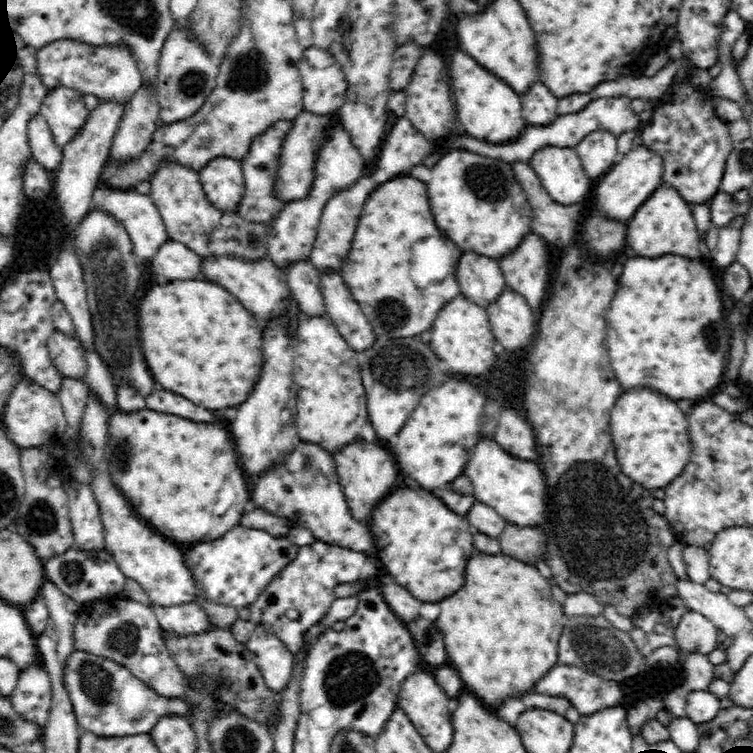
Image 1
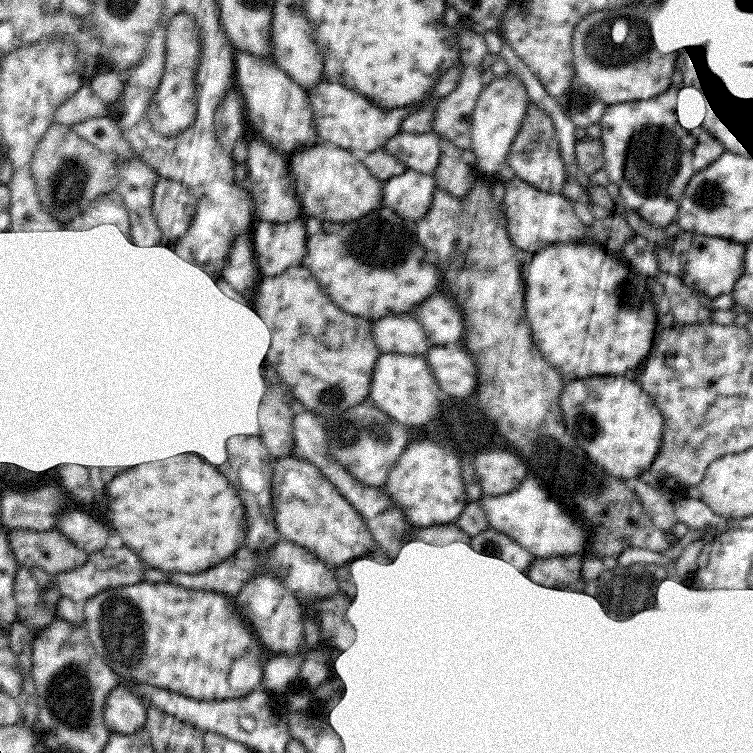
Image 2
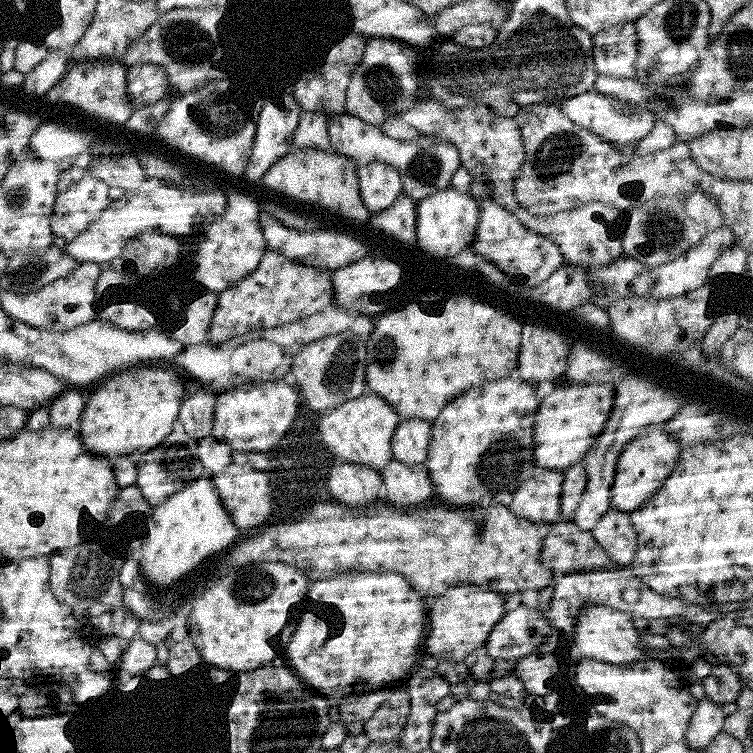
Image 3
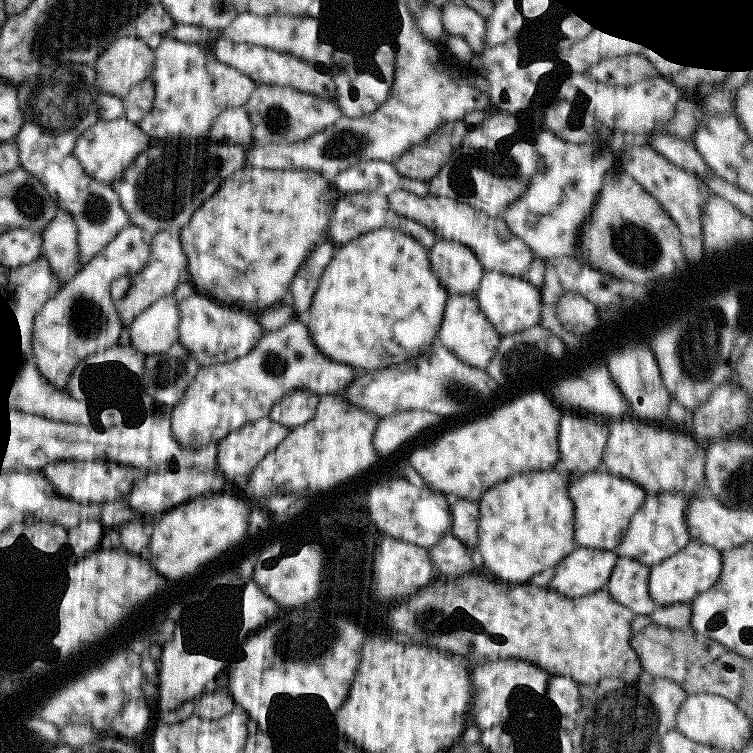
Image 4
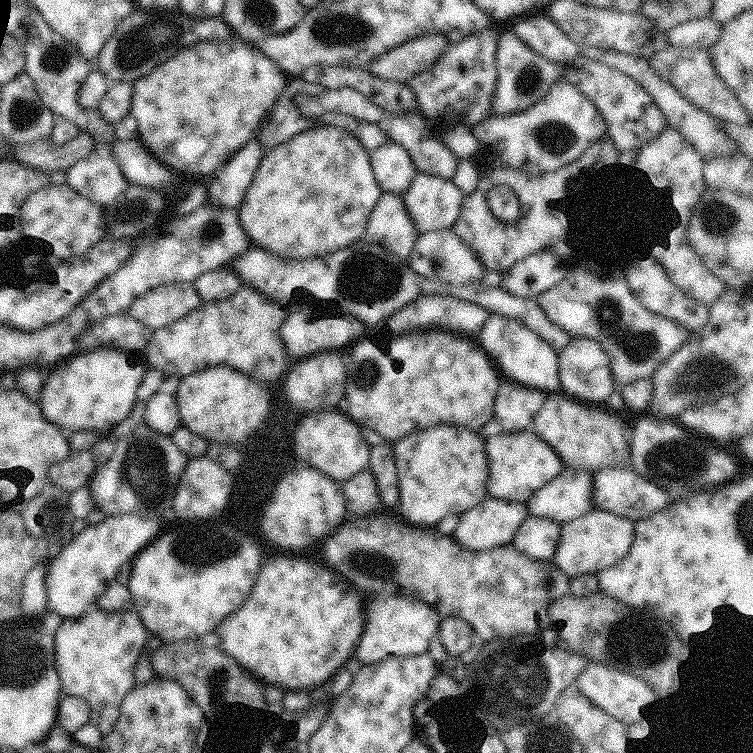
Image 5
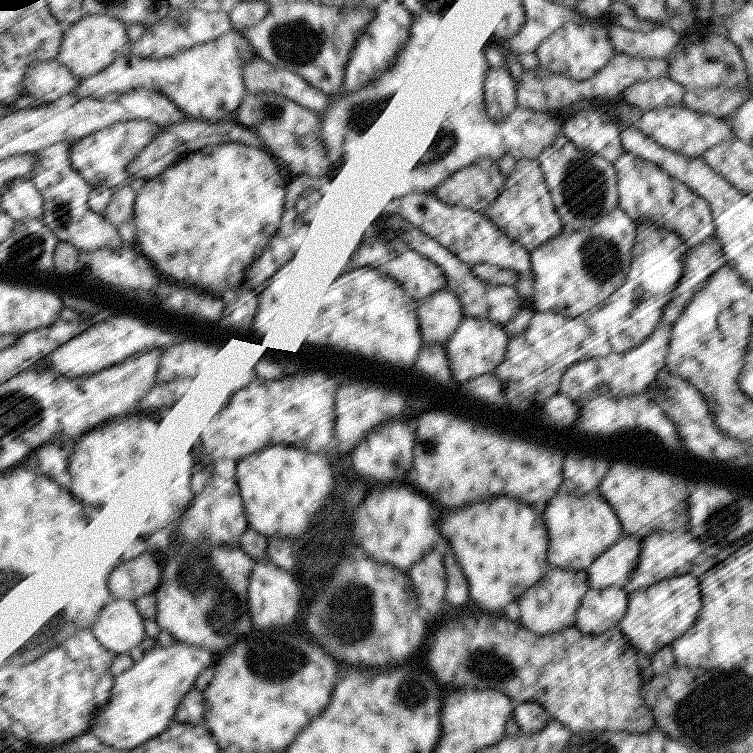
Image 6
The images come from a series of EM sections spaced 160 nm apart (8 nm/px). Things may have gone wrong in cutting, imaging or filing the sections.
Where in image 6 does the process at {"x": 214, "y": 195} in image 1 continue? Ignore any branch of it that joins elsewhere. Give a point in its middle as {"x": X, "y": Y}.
{"x": 476, "y": 350}

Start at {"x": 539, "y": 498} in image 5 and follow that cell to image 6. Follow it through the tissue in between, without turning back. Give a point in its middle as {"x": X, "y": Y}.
{"x": 614, "y": 568}

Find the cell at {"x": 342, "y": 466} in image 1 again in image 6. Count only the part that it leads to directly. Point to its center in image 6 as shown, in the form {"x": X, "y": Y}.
{"x": 201, "y": 358}

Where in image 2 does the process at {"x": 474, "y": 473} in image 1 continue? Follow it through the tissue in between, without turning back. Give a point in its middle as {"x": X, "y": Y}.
{"x": 545, "y": 528}

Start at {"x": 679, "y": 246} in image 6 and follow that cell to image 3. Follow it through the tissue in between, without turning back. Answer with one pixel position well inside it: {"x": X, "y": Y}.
{"x": 531, "y": 260}

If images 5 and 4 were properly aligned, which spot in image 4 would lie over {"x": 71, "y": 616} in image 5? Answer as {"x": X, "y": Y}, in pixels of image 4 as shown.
{"x": 175, "y": 722}

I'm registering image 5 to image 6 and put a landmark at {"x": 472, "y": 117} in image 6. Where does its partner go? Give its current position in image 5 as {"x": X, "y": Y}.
{"x": 438, "y": 5}

